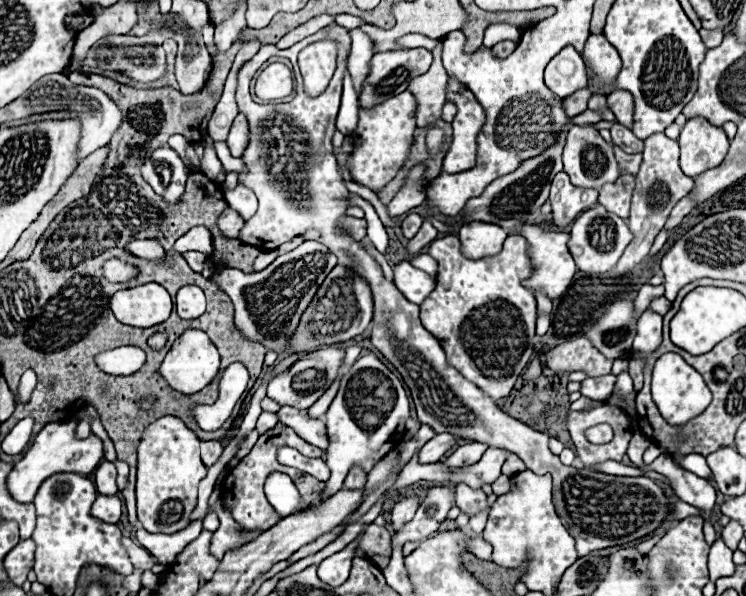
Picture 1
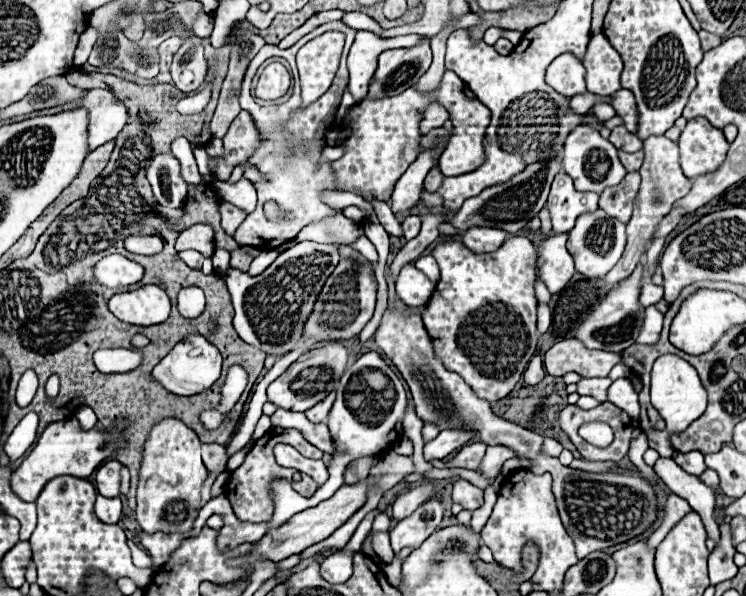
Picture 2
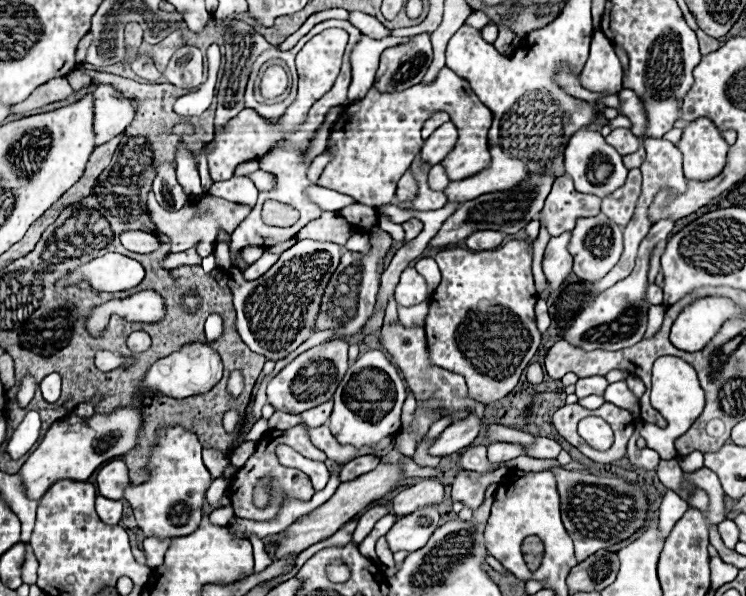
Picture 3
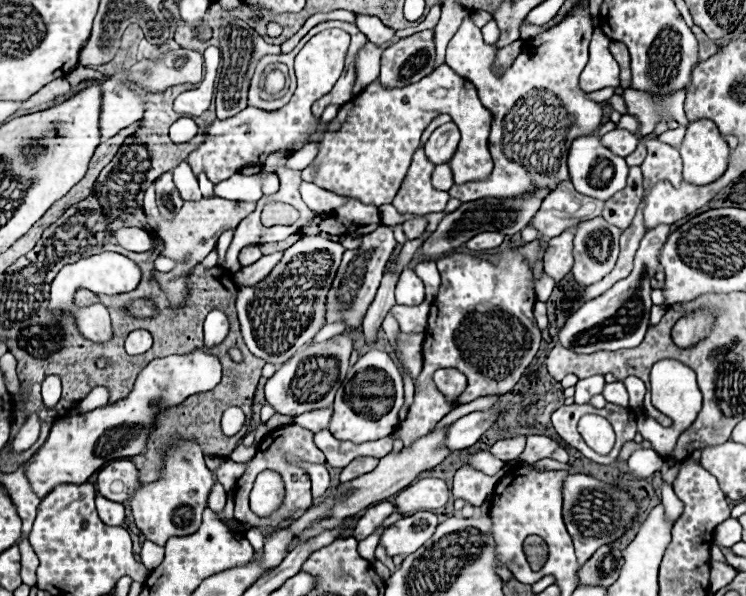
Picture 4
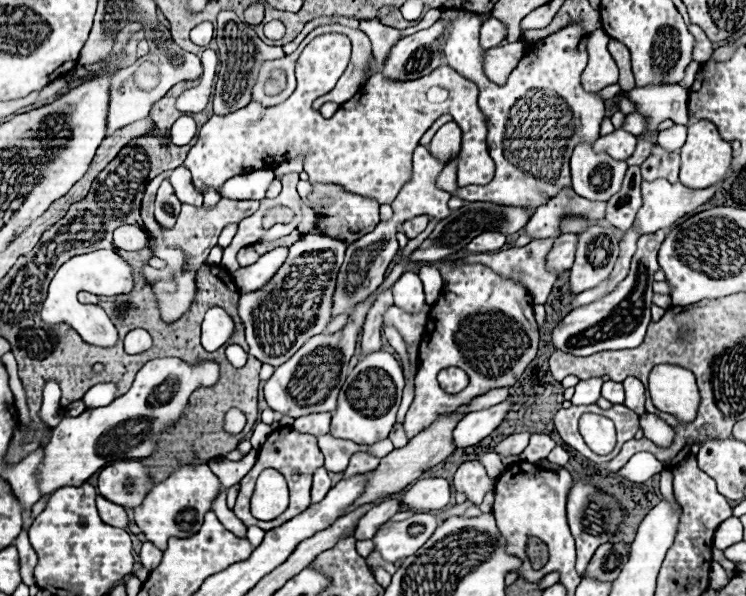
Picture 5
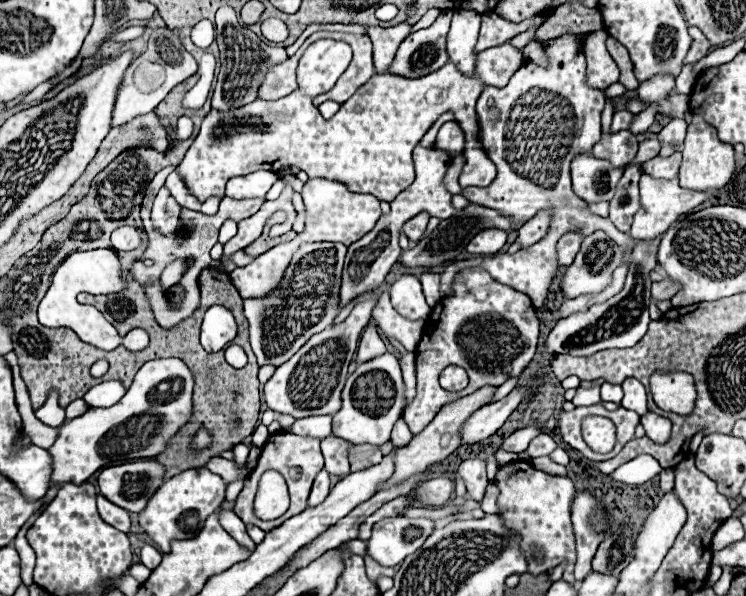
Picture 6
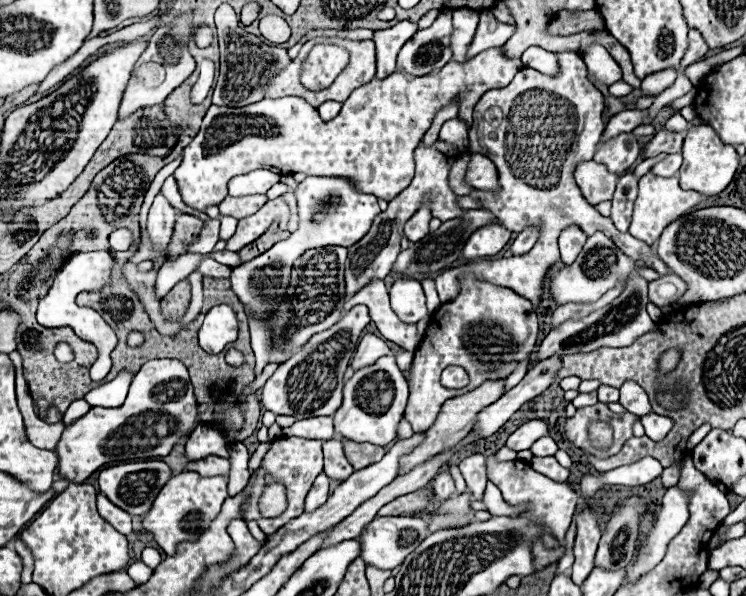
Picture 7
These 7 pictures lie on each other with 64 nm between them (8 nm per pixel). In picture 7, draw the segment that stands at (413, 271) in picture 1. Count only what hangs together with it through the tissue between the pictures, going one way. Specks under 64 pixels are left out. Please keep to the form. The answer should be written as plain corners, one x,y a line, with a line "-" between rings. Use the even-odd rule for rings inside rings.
396,280
390,288
390,304
396,316
406,324
416,324
428,316
424,292
418,280

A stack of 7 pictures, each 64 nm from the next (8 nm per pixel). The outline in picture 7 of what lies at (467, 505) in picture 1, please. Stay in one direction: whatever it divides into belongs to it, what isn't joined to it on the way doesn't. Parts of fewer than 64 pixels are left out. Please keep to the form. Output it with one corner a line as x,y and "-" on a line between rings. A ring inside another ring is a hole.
472,454
460,462
460,472
462,472
474,500
482,500
482,494
484,494
484,488
488,482
484,460
486,458
482,454

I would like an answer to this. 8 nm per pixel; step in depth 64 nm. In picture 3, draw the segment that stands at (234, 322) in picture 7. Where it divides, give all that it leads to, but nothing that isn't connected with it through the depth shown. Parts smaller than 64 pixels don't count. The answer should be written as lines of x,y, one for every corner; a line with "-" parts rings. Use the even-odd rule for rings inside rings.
210,314
210,316
208,316
208,320
205,321
204,329
206,342
208,342
208,344
210,344
210,342
214,342
214,340
218,340
218,338
222,336
222,332
224,332
222,316
220,316
220,314

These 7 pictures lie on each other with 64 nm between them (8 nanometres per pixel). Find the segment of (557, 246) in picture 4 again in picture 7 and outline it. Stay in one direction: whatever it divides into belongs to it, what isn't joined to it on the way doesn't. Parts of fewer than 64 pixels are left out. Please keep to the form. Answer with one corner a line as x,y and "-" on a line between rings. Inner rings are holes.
568,226
562,230
558,244
560,244
560,254
564,264
572,264
572,260
576,260
580,248
586,244
586,238
588,236
578,226

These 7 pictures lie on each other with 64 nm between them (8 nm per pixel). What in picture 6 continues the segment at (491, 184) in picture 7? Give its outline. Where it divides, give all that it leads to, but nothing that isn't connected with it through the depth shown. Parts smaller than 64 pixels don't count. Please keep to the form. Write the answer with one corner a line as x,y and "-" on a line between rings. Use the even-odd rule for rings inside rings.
502,44
500,48
488,48
488,50
484,50
484,52
480,52
478,54
478,58
476,58
476,68
474,68
474,76
464,76
452,62
448,62
448,64
444,64
440,70
436,70
436,72
432,72
432,74
426,74
426,76
420,76
420,78
404,78
404,76
398,76
398,74
374,74
364,86
360,86
356,92
354,92
354,96
352,98
348,98
344,104
342,104
342,108
330,118
330,120
324,120
322,116
320,116
320,112
318,112
318,108
316,106
312,106
312,96
316,96
316,86
314,84
302,84
294,94
290,94
290,96
284,96
284,98
280,98
280,100
254,100
252,104
246,104
246,106
242,106
242,108
236,108
236,110
210,110
208,112
208,116
204,118
204,122
202,122
202,128
200,128
200,134
196,136
196,140
194,140
194,144
188,148
188,152
186,152
186,156
184,156
184,160
178,164
178,174
182,176
182,180
184,180
184,184
186,184
186,188
188,188
188,192
194,196
194,198
198,198
200,202
206,202
208,198
212,198
212,196
216,196
216,198
224,198
224,184
232,178
232,176
242,176
244,172
256,172
256,170
270,170
273,172
274,168
272,168
272,164
274,162
278,162
278,170
282,170
282,168
292,168
292,166
296,166
296,168
300,168
300,170
304,170
310,178
328,178
328,180
340,180
340,182
344,182
344,184
348,184
348,188
352,190
352,192
360,192
360,194
374,194
378,200
384,200
384,202
392,202
404,188
408,188
408,184
412,184
412,180
414,180
414,164
412,164
412,150
418,146
418,142
422,140
422,136
426,134
426,130
430,128
430,124
434,124
436,122
436,118
440,116
440,114
444,114
444,112
448,112
448,110
452,110
454,112
454,116
456,116
456,122
462,126
462,130
466,132
466,150
464,150
464,156
466,156
466,164
464,164
464,168
462,168
462,174
460,174
460,186
462,188
468,188
468,186
480,186
480,188
486,188
486,186
490,186
492,184
492,180
496,178
496,166
492,164
492,160
488,160
488,156
486,156
486,152
480,148
480,126
476,124
476,110
474,110
474,106
476,106
476,100
478,100
478,96
482,94
482,90
484,90
484,86
506,86
508,84
508,80
514,76
514,72
520,68
524,64
524,58
522,58
522,52
520,50
516,50
516,48
512,48
510,44

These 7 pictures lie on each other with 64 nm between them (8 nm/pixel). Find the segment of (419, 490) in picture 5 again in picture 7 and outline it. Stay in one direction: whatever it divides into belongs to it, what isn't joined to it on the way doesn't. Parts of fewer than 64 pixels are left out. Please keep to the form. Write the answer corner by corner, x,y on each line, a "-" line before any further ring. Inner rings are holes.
440,472
430,484
432,484
432,490
434,490
436,498
440,498
440,500
446,500
448,496
452,496
456,492
454,478
450,476
450,472

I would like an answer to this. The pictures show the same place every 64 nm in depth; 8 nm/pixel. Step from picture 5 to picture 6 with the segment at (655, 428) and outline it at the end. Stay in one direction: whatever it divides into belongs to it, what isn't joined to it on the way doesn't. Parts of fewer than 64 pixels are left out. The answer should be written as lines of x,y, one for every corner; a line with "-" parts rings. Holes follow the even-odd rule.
644,414
640,422
646,428
646,436
650,440
654,440
654,442
666,442
668,440
670,428
672,428
672,422
668,418
662,418
658,414
-
662,436
666,436
666,440
662,440

